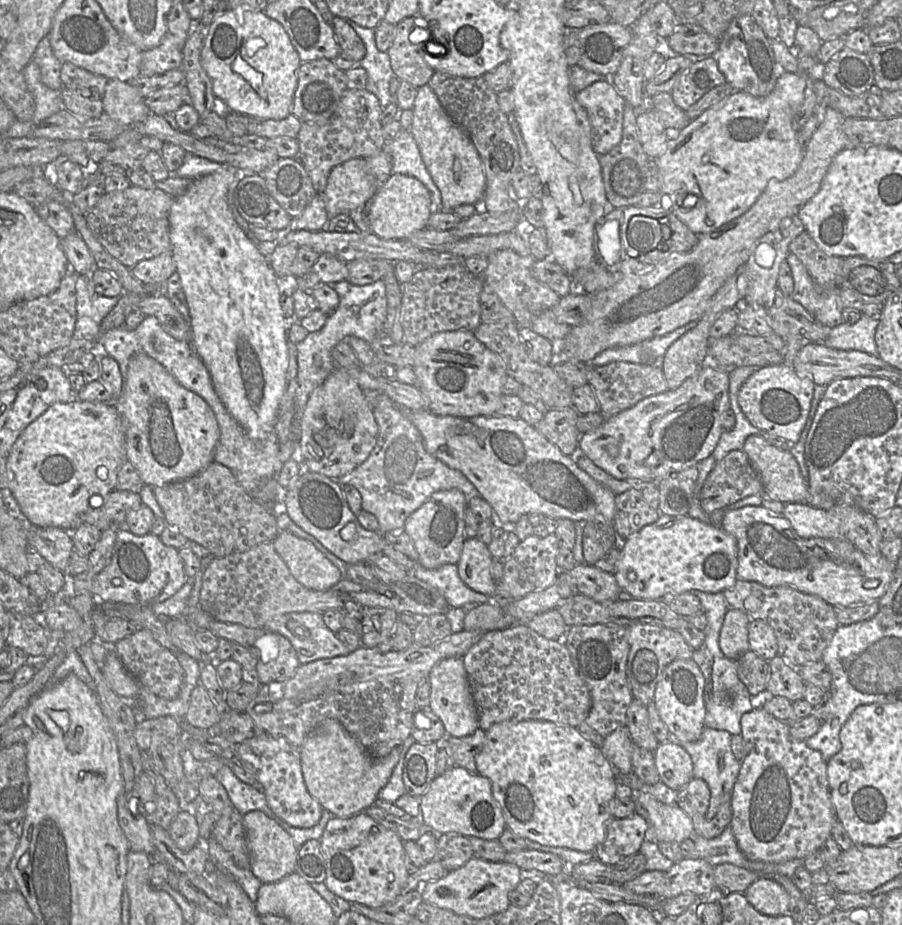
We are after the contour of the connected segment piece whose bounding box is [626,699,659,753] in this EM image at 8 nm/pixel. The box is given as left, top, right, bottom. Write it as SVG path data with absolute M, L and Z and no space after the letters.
M633 699L627 710L626 726L634 744L654 753L659 742L650 726L647 706Z

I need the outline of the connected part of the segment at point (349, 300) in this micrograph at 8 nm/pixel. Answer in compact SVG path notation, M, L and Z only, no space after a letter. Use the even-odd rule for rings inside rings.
M344 279L339 282L334 282L330 286L338 294L338 306L333 310L333 312L325 313L327 315L326 322L319 330L309 332L304 340L296 344L298 373L295 401L295 418L297 418L297 423L298 418L300 418L300 416L302 415L304 408L308 402L309 396L311 395L313 390L324 383L326 378L335 369L335 363L332 357L332 349L336 346L338 342L342 341L347 336L354 335L368 342L374 351L382 346L381 340L385 339L388 336L387 333L384 331L384 323L386 320L388 306L385 292L385 284L381 279L364 285L354 284L347 279Z

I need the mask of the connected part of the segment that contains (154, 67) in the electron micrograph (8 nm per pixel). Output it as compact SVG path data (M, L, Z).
M167 32L158 46L142 52L140 75L153 77L168 70L182 67L184 43Z

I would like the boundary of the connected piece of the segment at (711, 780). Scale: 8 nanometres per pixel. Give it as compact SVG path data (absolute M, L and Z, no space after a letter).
M704 727L698 740L687 742L677 740L669 732L669 741L679 744L690 755L693 762L694 777L703 779L710 788L711 798L706 812L707 820L714 818L721 803L732 801L732 792L740 771L741 762L735 758L732 752L731 737L732 734L728 731Z

